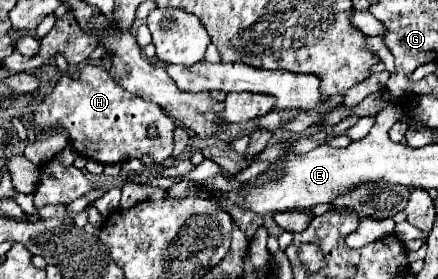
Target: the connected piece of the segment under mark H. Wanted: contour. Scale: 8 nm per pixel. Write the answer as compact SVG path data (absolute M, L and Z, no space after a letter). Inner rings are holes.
M84 65L80 79L70 79L64 75L54 87L52 95L38 105L34 123L38 123L42 129L64 129L70 135L70 145L76 153L102 165L124 163L134 157L140 159L142 155L150 155L154 161L162 163L174 149L174 123L164 109L136 97L134 93L128 93L108 75L104 67L98 65ZM152 125L158 129L156 139L148 139L148 129Z

